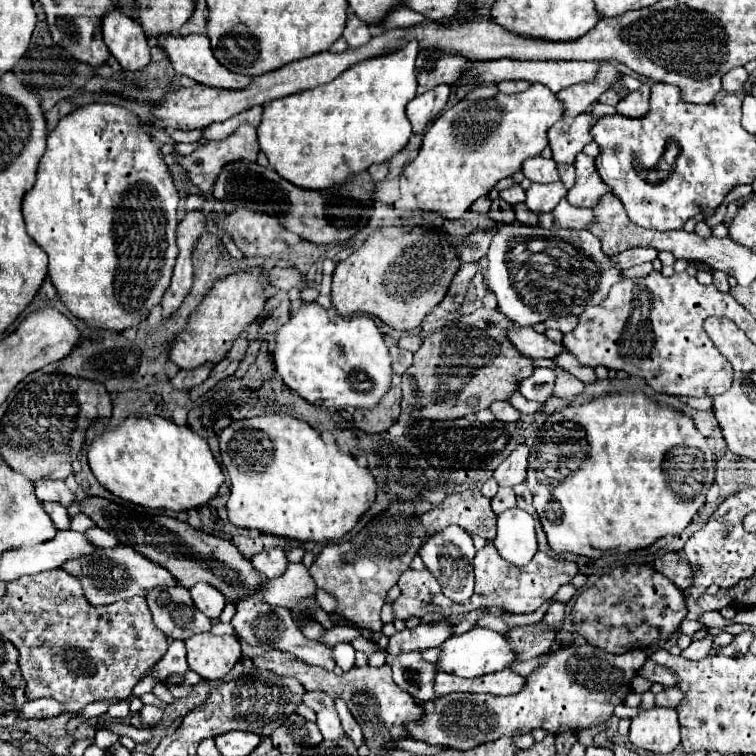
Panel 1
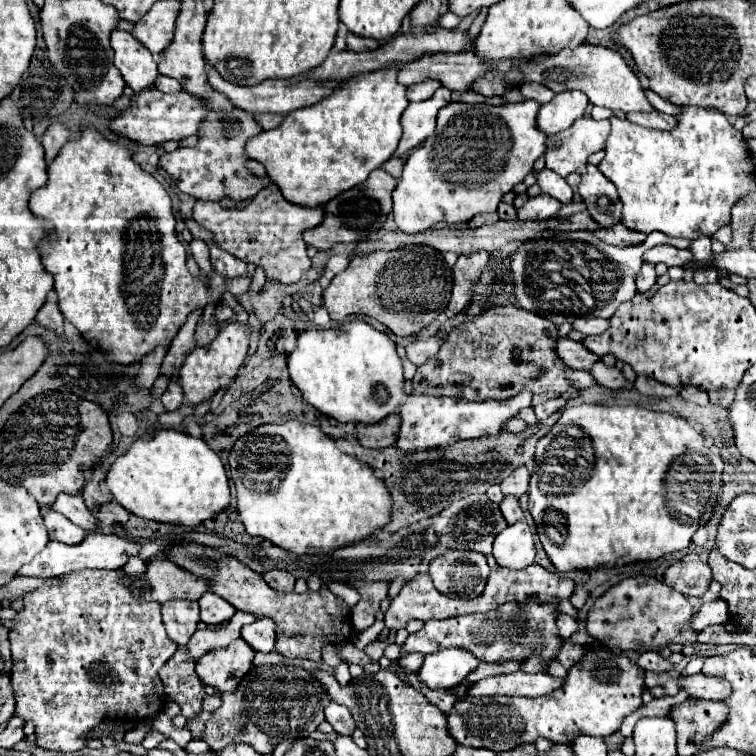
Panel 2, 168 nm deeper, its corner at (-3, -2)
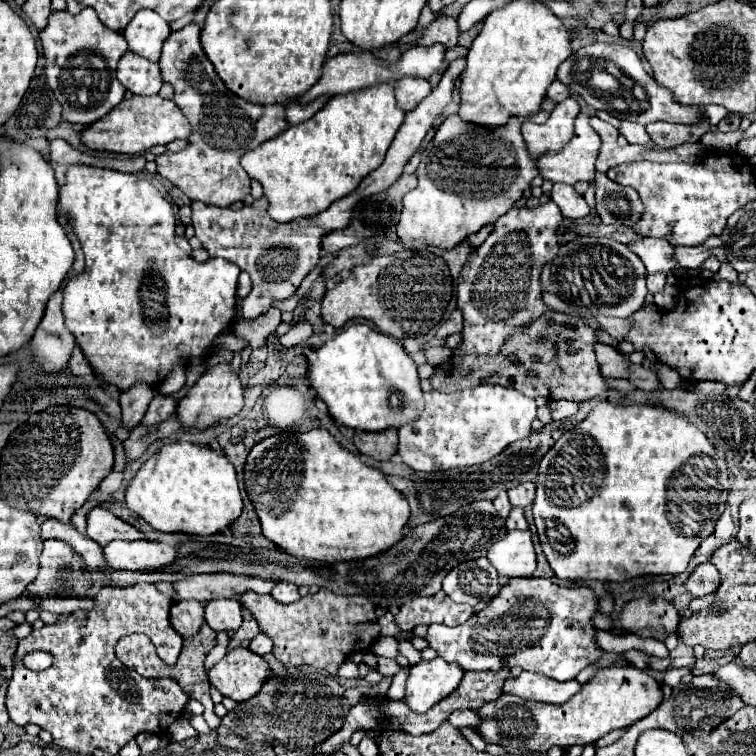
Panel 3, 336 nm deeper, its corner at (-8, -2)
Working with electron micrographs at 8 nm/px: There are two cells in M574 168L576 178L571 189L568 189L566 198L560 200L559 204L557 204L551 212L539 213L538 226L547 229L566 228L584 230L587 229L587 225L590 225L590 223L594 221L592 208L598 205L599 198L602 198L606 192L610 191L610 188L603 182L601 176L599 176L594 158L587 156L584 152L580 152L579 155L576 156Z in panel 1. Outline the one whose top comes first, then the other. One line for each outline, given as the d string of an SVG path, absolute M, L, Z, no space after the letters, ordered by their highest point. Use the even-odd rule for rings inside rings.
M584 152L576 156L574 168L576 178L571 189L568 189L566 200L572 206L592 209L610 188L599 176L594 158Z
M566 198L560 200L551 212L538 215L538 226L547 229L584 230L592 221L594 214L591 208L572 206Z

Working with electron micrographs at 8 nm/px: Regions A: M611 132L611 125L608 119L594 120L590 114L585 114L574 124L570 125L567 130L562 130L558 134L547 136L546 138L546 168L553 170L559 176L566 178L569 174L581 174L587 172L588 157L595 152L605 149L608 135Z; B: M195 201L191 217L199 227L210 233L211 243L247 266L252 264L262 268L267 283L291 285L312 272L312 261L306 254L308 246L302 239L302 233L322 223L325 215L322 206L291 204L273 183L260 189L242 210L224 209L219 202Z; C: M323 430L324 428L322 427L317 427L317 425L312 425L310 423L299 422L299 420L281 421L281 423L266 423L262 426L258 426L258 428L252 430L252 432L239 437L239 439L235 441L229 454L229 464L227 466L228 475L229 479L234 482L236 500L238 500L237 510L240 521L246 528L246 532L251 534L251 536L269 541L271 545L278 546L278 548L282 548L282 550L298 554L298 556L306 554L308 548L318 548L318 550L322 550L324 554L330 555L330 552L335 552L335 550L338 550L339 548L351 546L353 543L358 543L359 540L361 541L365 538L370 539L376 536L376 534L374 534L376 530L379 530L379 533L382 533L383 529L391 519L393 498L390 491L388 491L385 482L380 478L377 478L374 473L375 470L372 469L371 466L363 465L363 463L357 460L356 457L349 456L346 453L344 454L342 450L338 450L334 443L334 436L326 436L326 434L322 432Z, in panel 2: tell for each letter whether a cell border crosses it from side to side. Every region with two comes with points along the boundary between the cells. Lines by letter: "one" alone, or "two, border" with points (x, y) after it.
A: one
B: one
C: one

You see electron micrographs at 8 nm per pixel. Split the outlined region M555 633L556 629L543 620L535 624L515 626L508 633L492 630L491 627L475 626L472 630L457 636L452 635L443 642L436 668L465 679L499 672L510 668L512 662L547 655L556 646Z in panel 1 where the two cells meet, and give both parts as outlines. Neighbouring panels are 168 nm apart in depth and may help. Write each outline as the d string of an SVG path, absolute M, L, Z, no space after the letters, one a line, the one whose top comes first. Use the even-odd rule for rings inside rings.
M541 620L535 624L515 626L507 633L516 652L516 661L544 657L556 646L556 629Z
M475 626L464 634L452 635L440 647L441 654L436 668L465 679L474 679L505 670L516 661L516 652L507 633L492 630L491 627Z

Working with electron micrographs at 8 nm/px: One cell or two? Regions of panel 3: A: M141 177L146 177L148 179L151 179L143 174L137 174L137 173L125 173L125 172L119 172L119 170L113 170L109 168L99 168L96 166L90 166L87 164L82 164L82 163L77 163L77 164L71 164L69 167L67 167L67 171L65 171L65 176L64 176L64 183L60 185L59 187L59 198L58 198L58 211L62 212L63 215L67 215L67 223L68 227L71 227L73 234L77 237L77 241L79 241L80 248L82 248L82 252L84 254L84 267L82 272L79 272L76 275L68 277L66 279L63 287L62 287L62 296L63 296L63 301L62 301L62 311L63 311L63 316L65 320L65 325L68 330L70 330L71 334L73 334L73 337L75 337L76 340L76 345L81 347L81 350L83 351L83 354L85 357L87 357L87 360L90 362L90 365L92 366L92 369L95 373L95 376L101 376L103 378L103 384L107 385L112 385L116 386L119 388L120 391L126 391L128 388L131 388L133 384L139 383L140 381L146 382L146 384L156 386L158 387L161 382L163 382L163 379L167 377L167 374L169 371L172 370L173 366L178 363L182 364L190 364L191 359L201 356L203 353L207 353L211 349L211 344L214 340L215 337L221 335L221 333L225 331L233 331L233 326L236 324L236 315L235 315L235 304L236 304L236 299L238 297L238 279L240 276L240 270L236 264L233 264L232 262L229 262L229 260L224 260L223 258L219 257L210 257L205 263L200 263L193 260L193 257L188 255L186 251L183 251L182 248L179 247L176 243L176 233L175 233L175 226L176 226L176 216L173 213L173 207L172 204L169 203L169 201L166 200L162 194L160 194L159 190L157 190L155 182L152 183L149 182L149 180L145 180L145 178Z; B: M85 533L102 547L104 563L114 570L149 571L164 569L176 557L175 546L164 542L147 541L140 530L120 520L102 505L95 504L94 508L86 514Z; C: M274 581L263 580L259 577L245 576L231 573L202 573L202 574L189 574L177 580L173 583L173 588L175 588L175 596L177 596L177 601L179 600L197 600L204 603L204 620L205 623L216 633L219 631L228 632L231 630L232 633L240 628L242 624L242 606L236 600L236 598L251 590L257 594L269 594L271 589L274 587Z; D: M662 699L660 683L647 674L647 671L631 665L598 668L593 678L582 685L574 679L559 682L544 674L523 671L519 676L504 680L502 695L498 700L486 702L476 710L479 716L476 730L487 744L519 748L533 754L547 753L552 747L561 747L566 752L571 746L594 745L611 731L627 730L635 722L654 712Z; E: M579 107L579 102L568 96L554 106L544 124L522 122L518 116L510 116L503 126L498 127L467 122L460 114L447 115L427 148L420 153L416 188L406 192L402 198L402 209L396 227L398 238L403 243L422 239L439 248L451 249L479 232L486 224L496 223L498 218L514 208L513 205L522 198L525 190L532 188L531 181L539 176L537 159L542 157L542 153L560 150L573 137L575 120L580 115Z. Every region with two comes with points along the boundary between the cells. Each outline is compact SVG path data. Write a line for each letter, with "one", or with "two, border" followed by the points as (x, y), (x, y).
A: one
B: two, border (144, 539), (112, 539), (101, 546)
C: two, border (235, 598), (219, 597), (204, 603)
D: two, border (581, 685), (578, 691), (562, 703), (527, 700), (511, 694), (502, 695)
E: two, border (522, 122), (520, 127), (521, 135), (527, 144), (527, 148), (538, 158)

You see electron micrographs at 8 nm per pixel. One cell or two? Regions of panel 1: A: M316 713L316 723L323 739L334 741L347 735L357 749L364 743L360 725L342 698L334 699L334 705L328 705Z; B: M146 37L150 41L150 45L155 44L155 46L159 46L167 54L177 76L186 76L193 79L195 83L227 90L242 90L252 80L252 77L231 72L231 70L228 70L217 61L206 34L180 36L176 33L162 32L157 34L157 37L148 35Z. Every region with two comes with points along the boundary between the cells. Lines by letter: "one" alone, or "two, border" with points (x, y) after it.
A: two, border (334, 705), (339, 720), (344, 734)
B: one

